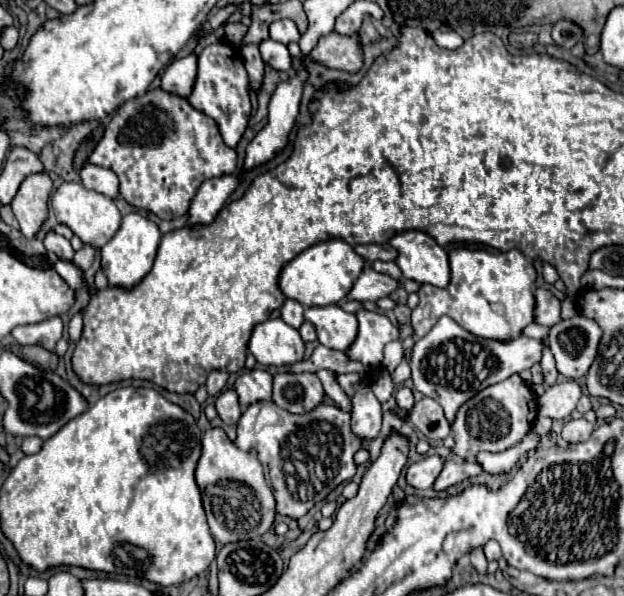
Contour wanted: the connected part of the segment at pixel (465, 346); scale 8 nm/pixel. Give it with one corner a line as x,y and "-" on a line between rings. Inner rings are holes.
443,315
435,327
417,343
411,351
411,371
413,371
413,385
425,397
435,399
443,409
445,417
453,421
457,409
481,389
495,385
507,379
513,373
521,373
529,369
533,363
541,359
541,341
539,339
483,339
461,325
457,325
451,317

